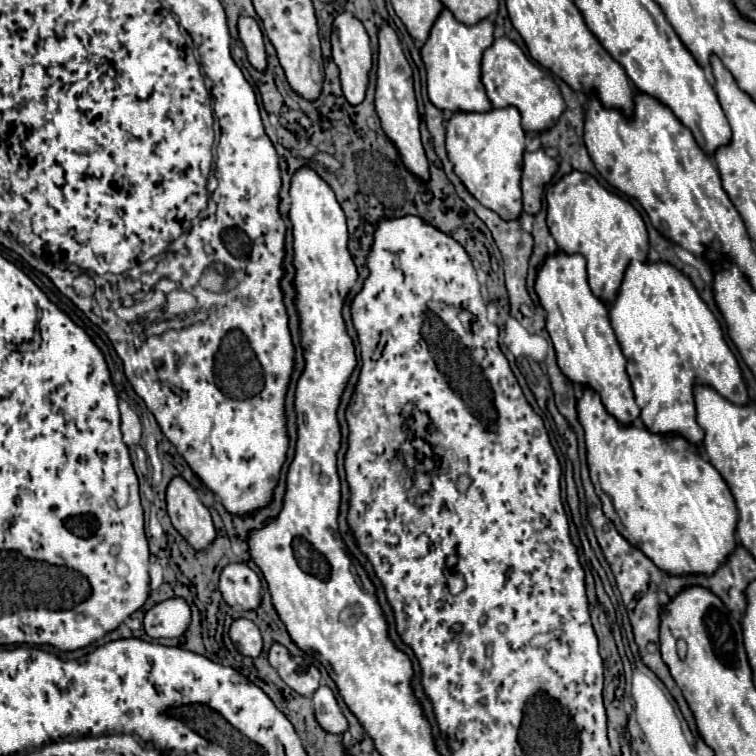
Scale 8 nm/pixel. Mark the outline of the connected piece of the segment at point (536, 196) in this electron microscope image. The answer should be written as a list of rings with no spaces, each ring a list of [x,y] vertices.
[[[544,150],[524,152],[524,168],[522,168],[522,194],[524,194],[524,212],[538,214],[542,208],[544,186],[552,180],[558,162],[548,156]]]

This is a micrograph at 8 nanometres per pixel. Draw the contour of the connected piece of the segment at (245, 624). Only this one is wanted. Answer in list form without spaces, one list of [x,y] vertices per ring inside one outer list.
[[[234,620],[234,624],[230,626],[230,638],[240,654],[250,658],[258,658],[262,654],[262,636],[252,620]]]

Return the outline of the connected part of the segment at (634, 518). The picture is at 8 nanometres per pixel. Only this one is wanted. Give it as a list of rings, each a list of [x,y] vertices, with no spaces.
[[[584,386],[582,398],[576,404],[578,420],[586,432],[588,466],[592,484],[602,500],[606,516],[614,522],[618,532],[630,544],[642,548],[658,568],[670,574],[710,574],[722,556],[734,548],[736,532],[736,506],[734,498],[722,480],[720,472],[700,456],[698,448],[678,434],[654,434],[646,426],[622,426],[612,414],[606,412],[600,394]]]

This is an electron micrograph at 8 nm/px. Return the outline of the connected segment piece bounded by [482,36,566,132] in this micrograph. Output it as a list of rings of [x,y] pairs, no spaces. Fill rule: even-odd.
[[[506,36],[496,38],[494,44],[484,52],[482,58],[482,84],[494,108],[516,106],[522,114],[522,128],[532,132],[542,132],[542,128],[550,128],[554,120],[564,112],[566,104],[562,100],[560,88],[538,64],[528,60],[520,46],[516,46]]]

